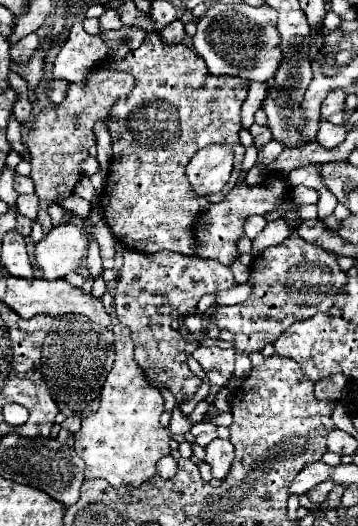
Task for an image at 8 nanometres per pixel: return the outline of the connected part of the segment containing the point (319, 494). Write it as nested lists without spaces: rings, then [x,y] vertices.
[[[328,480],[328,482],[320,482],[316,488],[310,490],[310,494],[308,494],[310,502],[312,502],[312,504],[322,504],[322,502],[328,498],[328,492],[330,492],[332,488],[334,488],[334,484],[330,484],[330,480]]]

